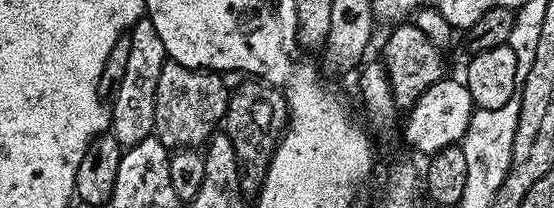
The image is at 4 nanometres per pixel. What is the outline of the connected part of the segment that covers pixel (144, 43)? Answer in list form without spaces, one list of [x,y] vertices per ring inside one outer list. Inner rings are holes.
[[[142,18],[129,29],[131,40],[127,70],[119,84],[118,92],[111,98],[111,133],[121,144],[122,149],[143,142],[155,132],[155,94],[159,86],[159,74],[167,59],[163,38],[148,18]],[[113,124],[113,127],[112,127]]]

